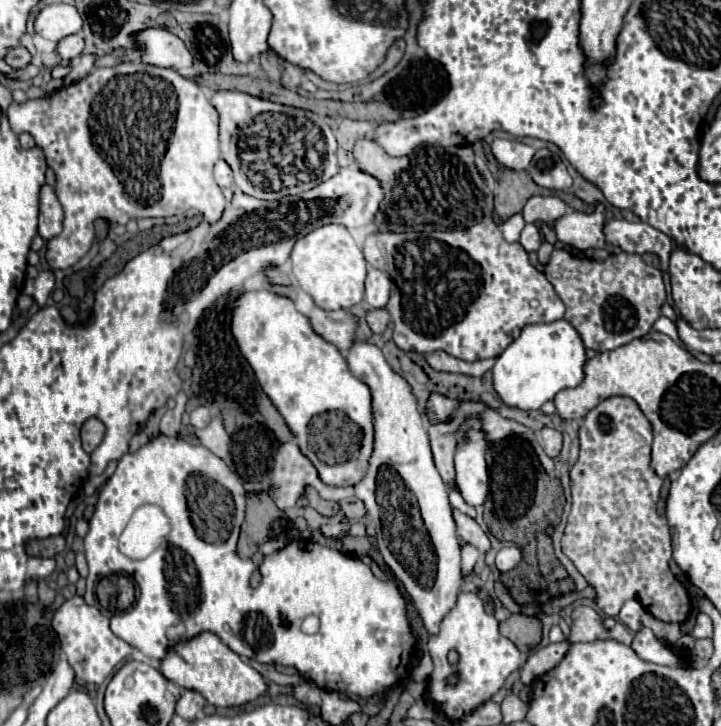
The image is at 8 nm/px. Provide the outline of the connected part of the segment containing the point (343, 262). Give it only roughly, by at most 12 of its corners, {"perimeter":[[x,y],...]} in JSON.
{"perimeter":[[321,226],[291,252],[293,276],[323,310],[365,294],[347,228]]}

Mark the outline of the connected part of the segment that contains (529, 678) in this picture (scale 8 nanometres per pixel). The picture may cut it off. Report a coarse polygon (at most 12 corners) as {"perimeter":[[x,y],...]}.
{"perimeter":[[569,642],[549,644],[531,654],[521,668],[529,686],[563,660]]}

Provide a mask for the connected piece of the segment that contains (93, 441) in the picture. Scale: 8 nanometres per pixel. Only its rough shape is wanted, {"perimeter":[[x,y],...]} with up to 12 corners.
{"perimeter":[[89,418],[81,428],[83,450],[87,454],[101,444],[105,426]]}

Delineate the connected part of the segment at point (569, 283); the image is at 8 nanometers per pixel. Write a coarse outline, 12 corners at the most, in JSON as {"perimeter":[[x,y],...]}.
{"perimeter":[[551,254],[545,276],[595,352],[643,338],[667,302],[639,254]]}

